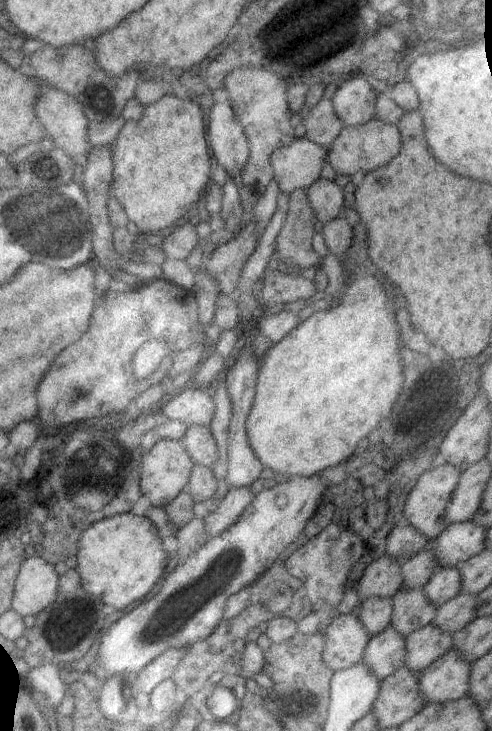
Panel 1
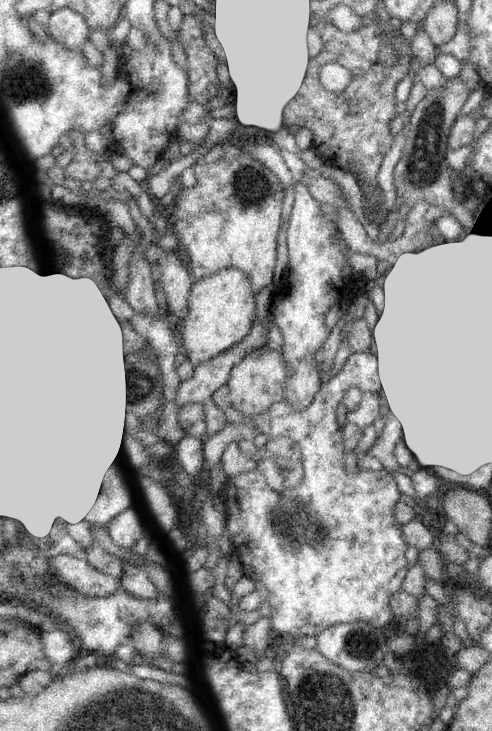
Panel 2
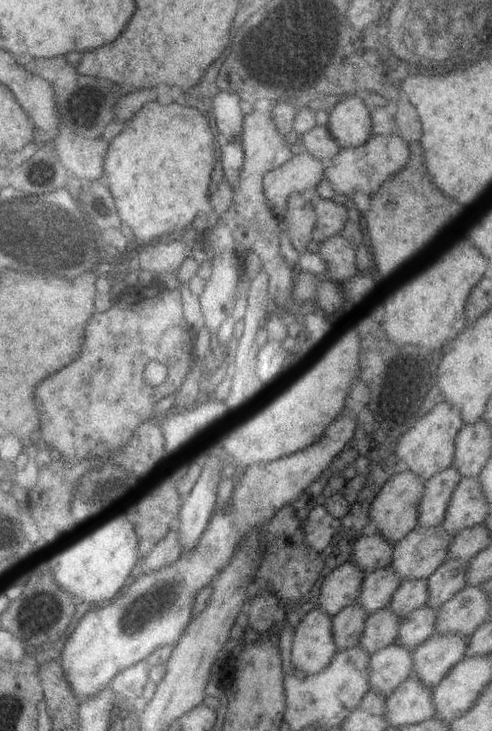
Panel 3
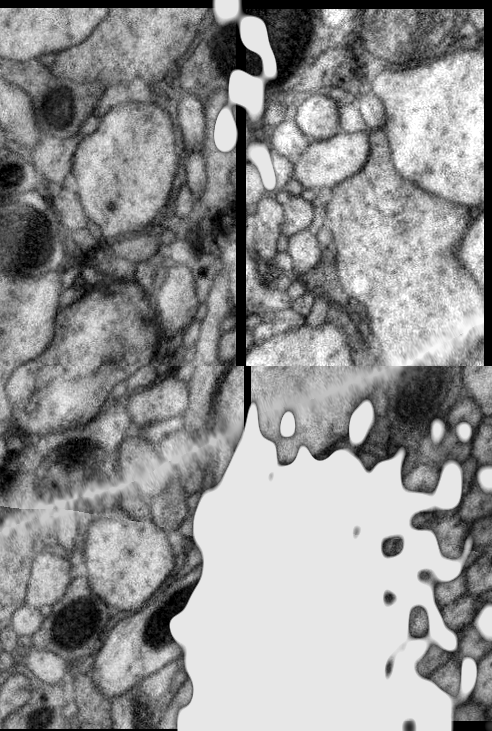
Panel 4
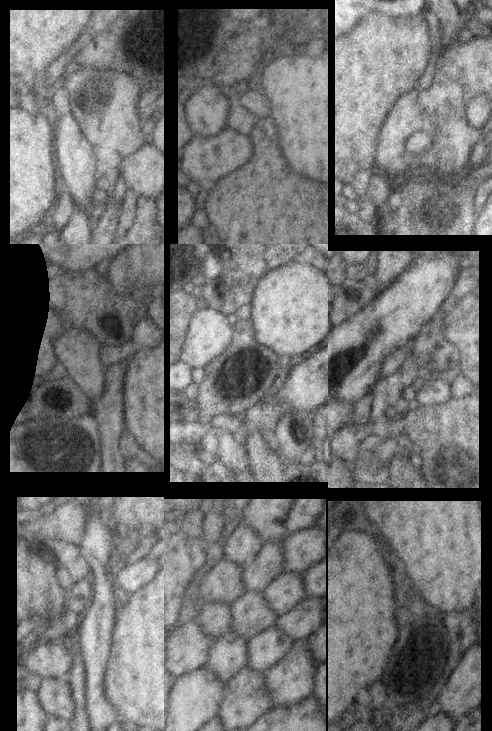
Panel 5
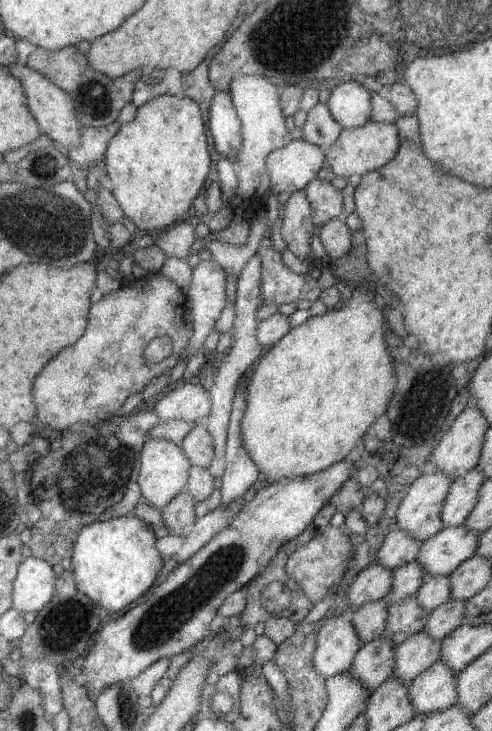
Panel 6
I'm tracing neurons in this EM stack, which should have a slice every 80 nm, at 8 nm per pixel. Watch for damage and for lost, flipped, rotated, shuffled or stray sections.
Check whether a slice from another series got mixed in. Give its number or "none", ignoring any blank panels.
2

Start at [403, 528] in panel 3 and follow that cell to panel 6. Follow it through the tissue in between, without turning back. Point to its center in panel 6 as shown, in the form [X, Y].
[418, 515]

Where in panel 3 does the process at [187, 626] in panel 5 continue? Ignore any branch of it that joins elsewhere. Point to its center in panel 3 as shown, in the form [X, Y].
[312, 647]

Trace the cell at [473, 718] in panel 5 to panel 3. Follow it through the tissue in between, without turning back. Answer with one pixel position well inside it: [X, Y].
[437, 490]

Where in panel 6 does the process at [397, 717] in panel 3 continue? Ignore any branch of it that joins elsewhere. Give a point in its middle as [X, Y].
[433, 691]

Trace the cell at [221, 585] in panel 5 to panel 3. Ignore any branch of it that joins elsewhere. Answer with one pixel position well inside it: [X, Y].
[341, 587]

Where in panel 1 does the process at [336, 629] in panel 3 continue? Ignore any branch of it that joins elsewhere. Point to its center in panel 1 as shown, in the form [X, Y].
[375, 614]

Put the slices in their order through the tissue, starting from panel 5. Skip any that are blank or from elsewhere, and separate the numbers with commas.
5, 1, 6, 4, 3

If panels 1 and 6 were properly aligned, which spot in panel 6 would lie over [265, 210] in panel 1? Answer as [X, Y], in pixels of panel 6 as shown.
[265, 210]

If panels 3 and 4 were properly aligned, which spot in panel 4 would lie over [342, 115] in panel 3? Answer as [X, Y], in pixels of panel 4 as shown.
[306, 113]

